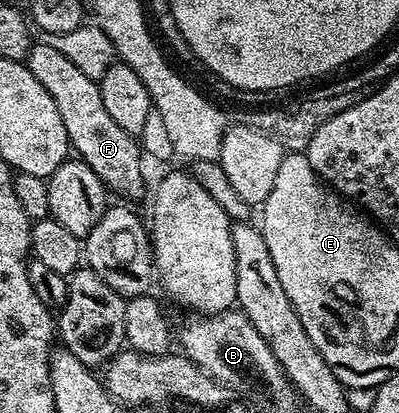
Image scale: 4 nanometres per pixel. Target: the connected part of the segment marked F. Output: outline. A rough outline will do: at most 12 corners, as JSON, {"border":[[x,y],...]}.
{"border":[[46,40],[25,65],[53,96],[70,149],[120,199],[143,194],[136,135],[99,83]]}

